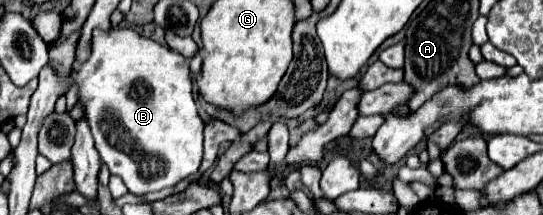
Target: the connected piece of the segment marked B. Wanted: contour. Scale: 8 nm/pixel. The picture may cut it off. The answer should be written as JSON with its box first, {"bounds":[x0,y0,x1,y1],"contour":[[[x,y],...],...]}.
{"bounds":[72,27,204,195],"contour":[[[120,27],[120,29],[110,29],[110,31],[94,29],[90,57],[84,63],[74,61],[74,65],[72,65],[72,85],[78,87],[78,103],[82,105],[84,117],[86,117],[86,121],[90,125],[90,131],[92,131],[92,137],[94,137],[94,145],[96,145],[98,153],[102,155],[102,161],[108,165],[112,175],[122,177],[122,181],[124,181],[124,185],[128,187],[130,193],[144,195],[144,193],[150,193],[150,191],[160,191],[164,187],[174,187],[178,181],[182,181],[182,179],[186,179],[186,177],[190,177],[190,175],[194,175],[198,171],[200,161],[202,161],[202,131],[204,131],[204,123],[198,117],[196,103],[194,103],[194,97],[192,97],[190,67],[188,67],[186,59],[180,53],[168,49],[166,45],[160,45],[160,43],[156,43],[152,39],[146,39],[146,37],[138,35],[130,27]]]}

